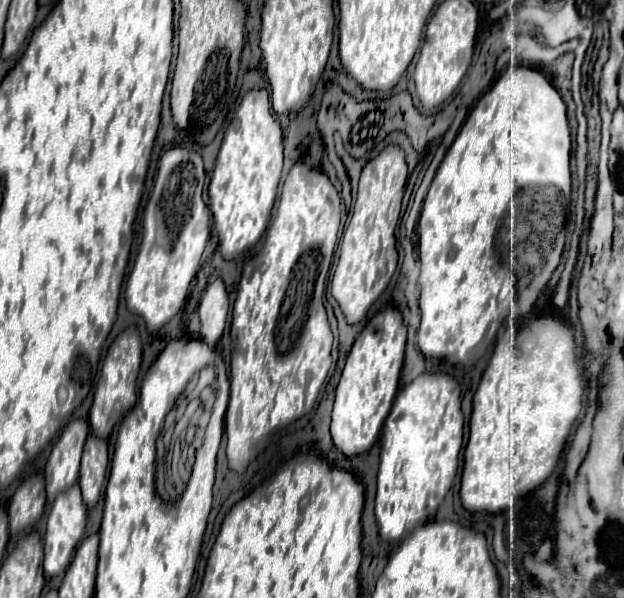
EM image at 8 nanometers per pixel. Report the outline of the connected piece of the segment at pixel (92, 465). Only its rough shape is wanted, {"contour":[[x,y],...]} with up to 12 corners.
{"contour":[[85,441],[79,485],[87,509],[105,483],[107,441]]}

